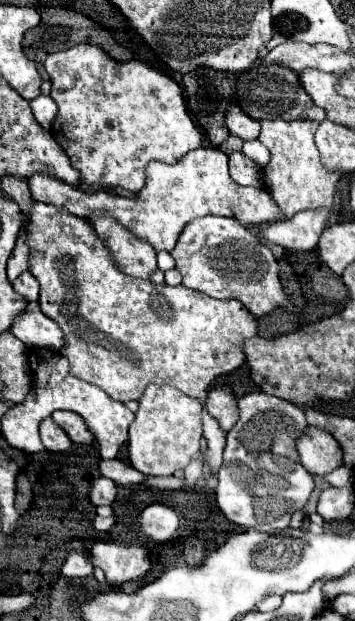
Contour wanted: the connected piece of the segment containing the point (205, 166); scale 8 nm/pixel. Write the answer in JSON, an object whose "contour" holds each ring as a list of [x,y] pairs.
{"contour":[[[202,147],[190,151],[176,165],[152,161],[152,169],[148,169],[146,177],[146,185],[142,191],[138,191],[138,199],[126,199],[120,195],[112,195],[108,191],[80,191],[64,181],[54,181],[54,177],[42,173],[32,175],[28,187],[34,201],[50,203],[86,221],[90,221],[92,213],[108,213],[138,239],[148,241],[156,251],[170,251],[176,245],[182,227],[196,217],[224,215],[234,217],[244,225],[286,219],[268,191],[256,187],[242,187],[232,181],[228,173],[228,157],[218,149]]]}

